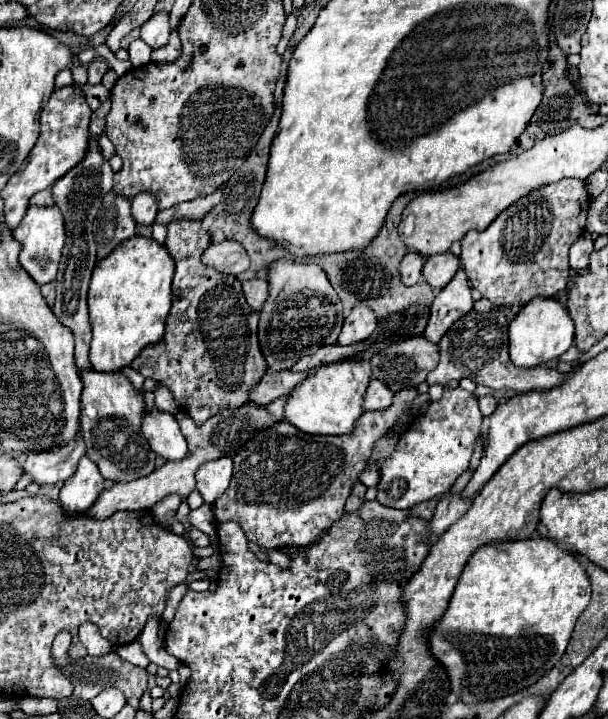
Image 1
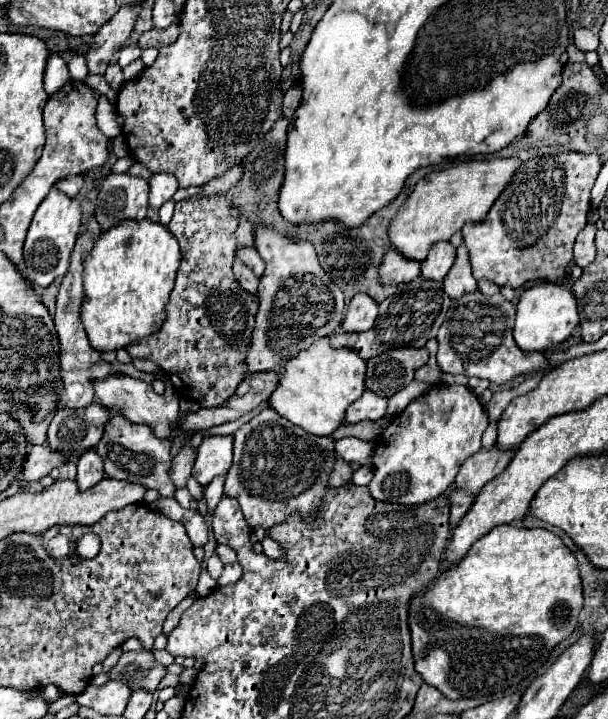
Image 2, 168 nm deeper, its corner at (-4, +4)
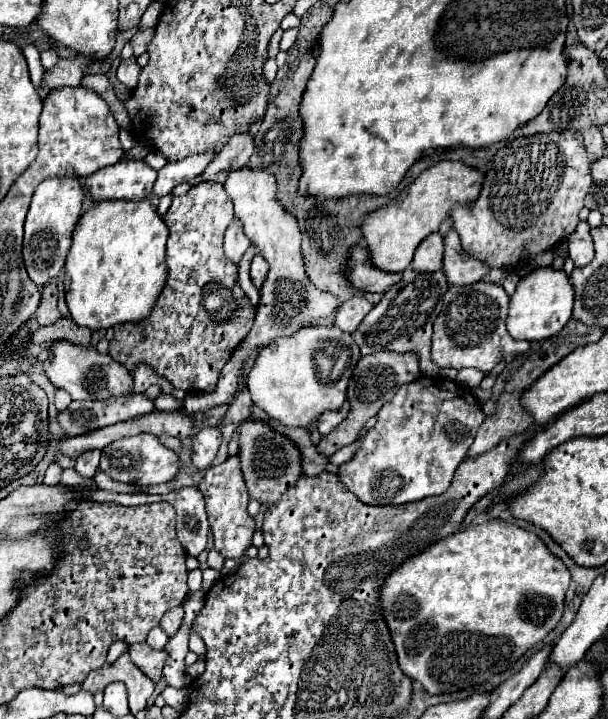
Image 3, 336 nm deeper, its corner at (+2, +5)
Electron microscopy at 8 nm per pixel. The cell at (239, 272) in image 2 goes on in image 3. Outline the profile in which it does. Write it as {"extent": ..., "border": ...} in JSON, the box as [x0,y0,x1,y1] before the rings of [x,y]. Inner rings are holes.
{"extent":[225,219,251,265],"border":[[[233,219],[231,225],[227,227],[227,233],[225,233],[225,255],[227,255],[227,259],[233,261],[235,265],[239,265],[239,261],[243,259],[243,255],[249,247],[251,247],[251,241],[247,241],[239,221]]]}

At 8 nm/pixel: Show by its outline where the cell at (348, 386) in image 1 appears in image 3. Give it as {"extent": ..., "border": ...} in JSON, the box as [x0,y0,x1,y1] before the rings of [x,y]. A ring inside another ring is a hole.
{"extent":[247,325,359,443],"border":[[[309,325],[295,337],[281,337],[263,349],[247,373],[247,389],[253,403],[271,419],[285,427],[303,427],[317,443],[321,433],[315,429],[325,411],[337,411],[347,399],[347,383],[359,361],[359,347],[349,333],[337,327]]]}

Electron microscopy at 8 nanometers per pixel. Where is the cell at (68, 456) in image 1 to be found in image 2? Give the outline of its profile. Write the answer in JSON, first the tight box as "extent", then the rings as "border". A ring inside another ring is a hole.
{"extent":[47,402,109,460],"border":[[[91,402],[85,408],[59,408],[51,420],[47,440],[49,448],[61,450],[71,460],[77,460],[79,454],[97,446],[105,426],[109,422],[109,412],[99,404]],[[69,446],[77,446],[71,450]]]}

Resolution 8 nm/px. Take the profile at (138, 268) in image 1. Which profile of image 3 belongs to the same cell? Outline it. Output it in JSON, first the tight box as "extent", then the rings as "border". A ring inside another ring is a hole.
{"extent":[65,201,169,331],"border":[[[109,201],[107,205],[93,205],[75,225],[73,245],[65,261],[65,301],[73,321],[91,331],[111,329],[115,325],[139,323],[155,307],[161,289],[167,283],[165,241],[169,229],[157,211],[143,201],[143,205],[127,205],[125,201]]]}

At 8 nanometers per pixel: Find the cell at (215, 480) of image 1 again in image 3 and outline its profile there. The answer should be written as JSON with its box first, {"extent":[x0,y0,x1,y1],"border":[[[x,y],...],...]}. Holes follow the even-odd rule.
{"extent":[191,427,221,471],"border":[[[205,427],[199,433],[195,433],[195,437],[191,437],[193,441],[193,453],[191,453],[191,461],[193,465],[203,471],[209,469],[217,449],[221,445],[221,431],[217,427]]]}

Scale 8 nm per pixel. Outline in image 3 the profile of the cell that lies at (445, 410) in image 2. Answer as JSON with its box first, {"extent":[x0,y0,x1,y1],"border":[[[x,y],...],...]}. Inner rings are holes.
{"extent":[339,377,485,505],"border":[[[419,377],[413,383],[403,385],[403,389],[399,389],[395,397],[383,405],[375,427],[369,429],[355,457],[339,467],[339,479],[367,505],[403,505],[431,495],[441,495],[449,487],[455,469],[465,459],[483,421],[485,415],[481,405],[469,389],[449,379]]]}

